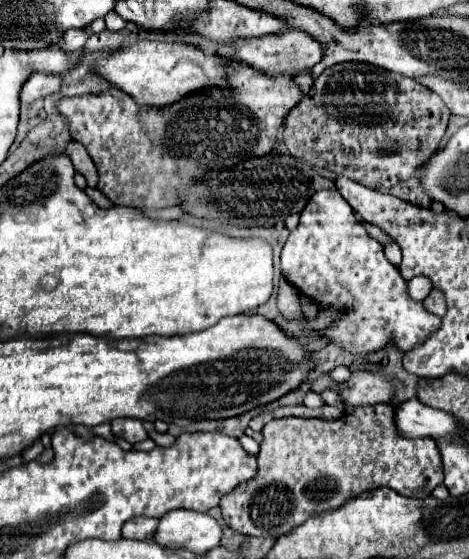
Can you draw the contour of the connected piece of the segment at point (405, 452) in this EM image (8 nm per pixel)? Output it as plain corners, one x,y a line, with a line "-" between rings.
364,405
364,407
358,407
354,413
350,415
344,415
344,417
366,417
370,419
370,425
366,425
362,431
356,431
352,425
348,425
344,419
338,419
338,421
324,421
324,419
300,419
300,417
282,417
282,419
272,419
264,425
262,429
262,435
264,435
264,441
260,443
260,453
256,455
258,459
258,471
252,479
240,483
236,489
232,489
232,493
224,495
222,501
220,501
220,509
222,509
222,517
224,521
236,531
236,533
244,533
244,535
252,535
252,537
272,537
272,539
278,539
286,533
290,533
292,529
296,529
298,525
302,525
306,519
322,513
322,511
330,511
330,509
338,509
346,499
358,495
362,489
372,489
372,487
390,487
394,491
398,491
400,495
406,495
406,497
416,497
416,499
424,499
428,497
436,485
442,483
444,479
444,473
442,473
442,459
440,459
440,451
436,445
424,445
424,439
406,439
402,437
398,431
396,431
396,425
394,425
394,417
386,417
390,415
390,405

